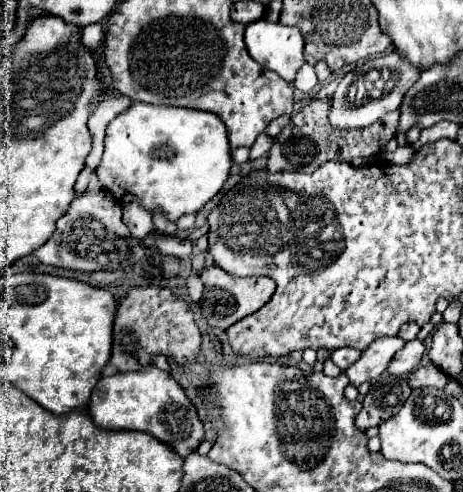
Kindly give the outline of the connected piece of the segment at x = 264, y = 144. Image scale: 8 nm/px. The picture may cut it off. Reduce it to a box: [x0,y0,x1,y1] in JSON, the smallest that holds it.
[250,133,274,159]

